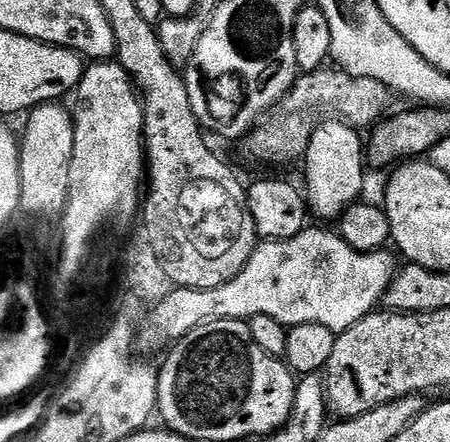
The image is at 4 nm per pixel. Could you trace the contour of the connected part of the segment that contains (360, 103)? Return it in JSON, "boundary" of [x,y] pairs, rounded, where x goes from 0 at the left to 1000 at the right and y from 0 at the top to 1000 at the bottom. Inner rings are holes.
{"boundary":[[[749,156],[684,161],[664,167],[644,208],[573,271],[544,317],[547,333],[556,339],[558,355],[573,369],[653,369],[660,360],[664,367],[678,362],[684,319],[693,319],[693,301],[707,281],[751,271],[778,281],[780,287],[813,292],[838,281],[869,249],[864,242],[873,238],[876,226],[880,215],[873,206],[822,174],[787,174],[771,161]]]}

